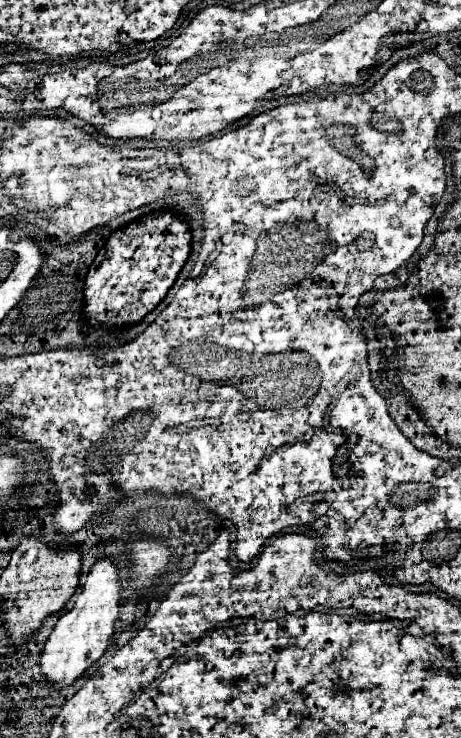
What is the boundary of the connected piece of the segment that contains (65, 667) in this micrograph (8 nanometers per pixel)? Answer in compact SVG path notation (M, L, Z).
M109 559L97 561L91 567L89 575L85 577L85 585L77 595L73 609L61 615L51 637L47 639L39 659L39 667L41 667L43 679L53 683L55 689L73 685L105 653L115 629L113 625L121 609L121 605L117 603L121 593L121 581L117 581L117 573L119 569L113 565L113 561Z

